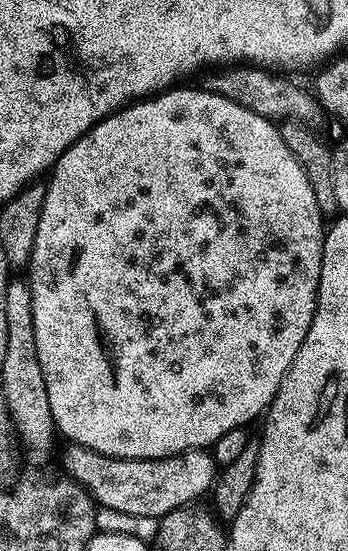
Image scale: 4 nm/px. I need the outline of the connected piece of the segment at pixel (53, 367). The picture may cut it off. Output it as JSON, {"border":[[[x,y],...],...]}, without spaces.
{"border":[[[174,86],[174,87],[171,87],[171,88],[170,88],[170,89],[169,89],[169,90],[163,90],[163,91],[161,91],[161,92],[159,92],[159,93],[157,93],[157,94],[155,94],[155,95],[153,95],[153,96],[151,96],[151,97],[149,97],[149,98],[142,98],[142,99],[139,99],[139,100],[138,100],[138,101],[137,101],[137,102],[131,102],[131,103],[129,103],[129,104],[127,104],[127,105],[126,105],[126,107],[125,107],[125,108],[120,108],[120,109],[118,109],[118,111],[117,111],[117,112],[113,112],[113,113],[112,113],[112,115],[111,115],[111,116],[106,116],[106,117],[104,117],[104,118],[103,118],[103,119],[102,119],[102,121],[101,121],[101,122],[100,122],[100,123],[98,123],[98,124],[93,124],[93,125],[92,125],[92,126],[91,126],[91,127],[90,127],[90,129],[89,129],[89,130],[87,130],[87,131],[86,131],[86,133],[85,133],[85,134],[83,134],[83,135],[82,135],[82,136],[81,136],[81,138],[80,138],[80,139],[79,139],[79,140],[78,140],[78,141],[76,141],[76,143],[74,143],[74,144],[73,144],[73,145],[72,145],[72,146],[68,146],[68,150],[64,150],[64,154],[63,154],[63,155],[62,155],[62,156],[60,156],[60,157],[59,157],[59,158],[58,158],[58,161],[57,161],[57,162],[55,162],[55,163],[54,163],[54,167],[53,167],[53,169],[52,169],[52,171],[51,171],[51,172],[50,172],[50,173],[49,173],[49,176],[48,176],[48,183],[47,183],[47,184],[46,184],[46,197],[45,197],[45,198],[44,198],[44,210],[43,210],[43,211],[42,211],[42,213],[41,213],[41,214],[40,214],[40,226],[36,226],[36,242],[35,242],[35,243],[34,243],[34,245],[33,245],[33,246],[32,246],[32,258],[31,258],[31,259],[30,259],[30,263],[29,263],[29,265],[28,265],[28,273],[29,273],[29,272],[30,272],[30,274],[31,274],[31,276],[32,276],[32,278],[31,278],[31,277],[30,277],[30,285],[31,285],[31,288],[32,288],[32,290],[33,290],[33,322],[34,322],[34,333],[35,333],[35,334],[36,334],[36,354],[40,354],[40,370],[44,370],[44,386],[48,386],[48,406],[49,406],[49,407],[50,407],[50,409],[51,409],[51,410],[52,410],[52,418],[53,418],[53,419],[54,419],[54,426],[55,426],[55,429],[57,429],[57,431],[58,431],[58,432],[59,432],[59,433],[61,433],[61,435],[62,435],[62,432],[63,432],[63,434],[64,434],[64,435],[66,435],[66,436],[67,436],[67,438],[68,438],[68,439],[67,439],[67,441],[69,441],[69,443],[70,443],[70,444],[79,444],[79,445],[80,445],[80,446],[84,446],[84,447],[85,447],[85,448],[87,448],[87,449],[88,449],[88,450],[96,450],[96,451],[97,451],[97,452],[99,452],[99,453],[100,453],[100,454],[104,454],[104,455],[105,455],[105,456],[111,456],[111,457],[112,457],[112,458],[124,458],[124,459],[125,459],[125,460],[159,460],[159,459],[160,459],[160,458],[168,458],[168,457],[169,457],[169,456],[175,456],[175,455],[176,455],[176,454],[180,454],[180,453],[181,453],[181,452],[187,452],[187,451],[188,451],[188,450],[192,450],[192,449],[193,449],[193,448],[200,448],[200,449],[203,449],[203,450],[206,450],[206,449],[209,449],[209,448],[210,448],[210,447],[211,447],[211,446],[212,446],[212,445],[213,445],[213,444],[214,444],[214,443],[215,443],[215,442],[216,442],[216,438],[220,438],[220,437],[221,437],[221,436],[222,436],[222,435],[223,435],[223,434],[228,434],[228,430],[236,430],[236,429],[237,429],[237,428],[246,428],[246,427],[247,427],[247,426],[250,426],[250,423],[252,423],[252,422],[253,422],[253,420],[254,420],[254,419],[256,419],[256,418],[257,418],[257,416],[258,416],[258,415],[260,415],[260,414],[261,414],[261,412],[262,412],[262,415],[263,415],[263,413],[265,413],[265,412],[266,412],[266,411],[267,411],[267,409],[269,409],[269,406],[270,406],[270,403],[272,403],[272,402],[273,402],[273,400],[274,400],[274,395],[275,395],[275,394],[276,394],[276,390],[280,390],[280,382],[281,382],[281,381],[282,381],[282,379],[283,379],[283,378],[284,378],[284,374],[288,374],[288,366],[292,366],[292,358],[296,358],[296,350],[300,350],[300,346],[301,346],[301,345],[302,345],[302,343],[303,343],[303,342],[304,342],[304,338],[305,338],[305,337],[306,337],[306,335],[307,335],[307,334],[308,334],[308,330],[309,330],[309,329],[310,329],[310,327],[311,327],[311,326],[312,326],[312,318],[313,318],[313,317],[314,317],[314,315],[315,315],[315,314],[316,314],[316,306],[317,306],[317,305],[318,305],[318,287],[319,287],[319,286],[320,286],[320,266],[321,266],[321,265],[322,265],[322,243],[323,243],[323,242],[324,242],[324,238],[325,238],[325,237],[326,237],[326,228],[325,228],[325,227],[324,227],[324,217],[323,217],[323,214],[322,214],[322,211],[321,211],[321,210],[320,210],[320,206],[319,206],[319,205],[318,205],[318,203],[317,203],[317,202],[316,202],[316,194],[312,194],[312,186],[311,186],[311,185],[310,185],[310,184],[309,184],[309,182],[308,182],[308,174],[304,174],[304,166],[300,166],[300,162],[296,162],[296,154],[292,154],[292,150],[288,150],[288,146],[284,146],[284,138],[283,138],[283,137],[282,137],[282,133],[281,133],[281,131],[280,131],[280,128],[279,128],[279,125],[278,125],[278,124],[277,124],[277,123],[275,123],[275,121],[272,121],[272,120],[265,120],[265,119],[264,119],[264,117],[263,117],[263,116],[261,116],[261,115],[260,115],[260,114],[252,114],[252,110],[248,110],[248,109],[247,109],[247,108],[245,108],[245,107],[244,107],[244,106],[240,106],[240,105],[239,105],[239,104],[237,104],[237,103],[236,103],[236,102],[228,102],[228,98],[220,98],[220,94],[212,94],[212,93],[211,93],[211,92],[206,92],[206,91],[204,91],[204,90],[203,90],[203,89],[202,89],[202,88],[201,88],[201,87],[200,87],[200,86],[194,86],[194,88],[178,88],[178,87],[182,87],[182,86]]]}

